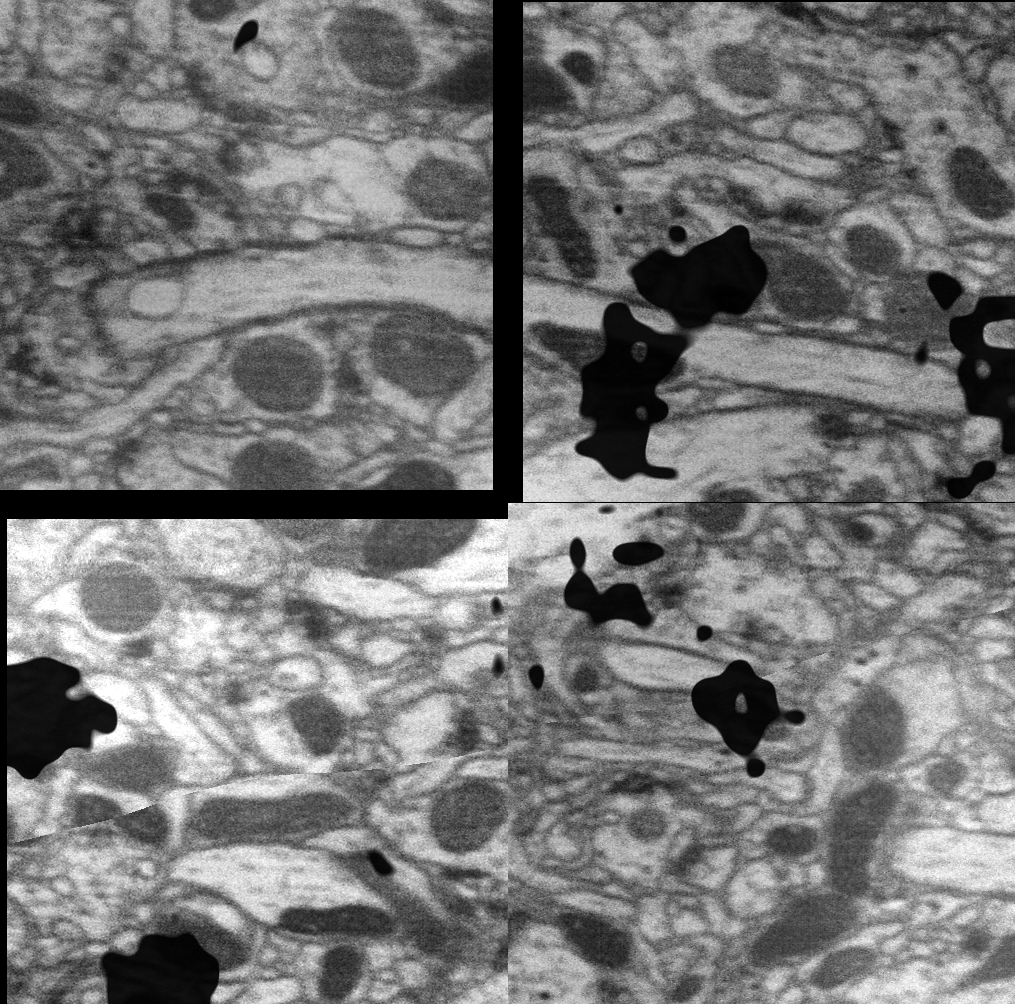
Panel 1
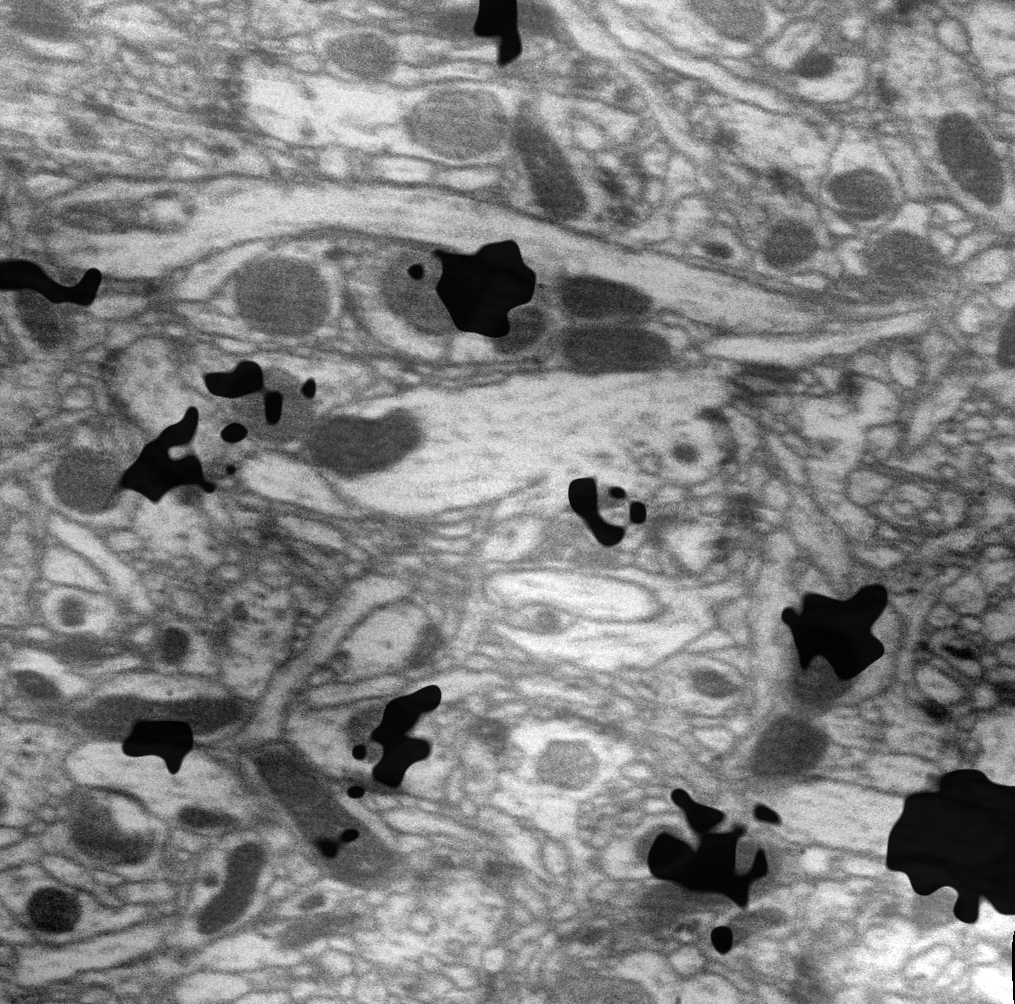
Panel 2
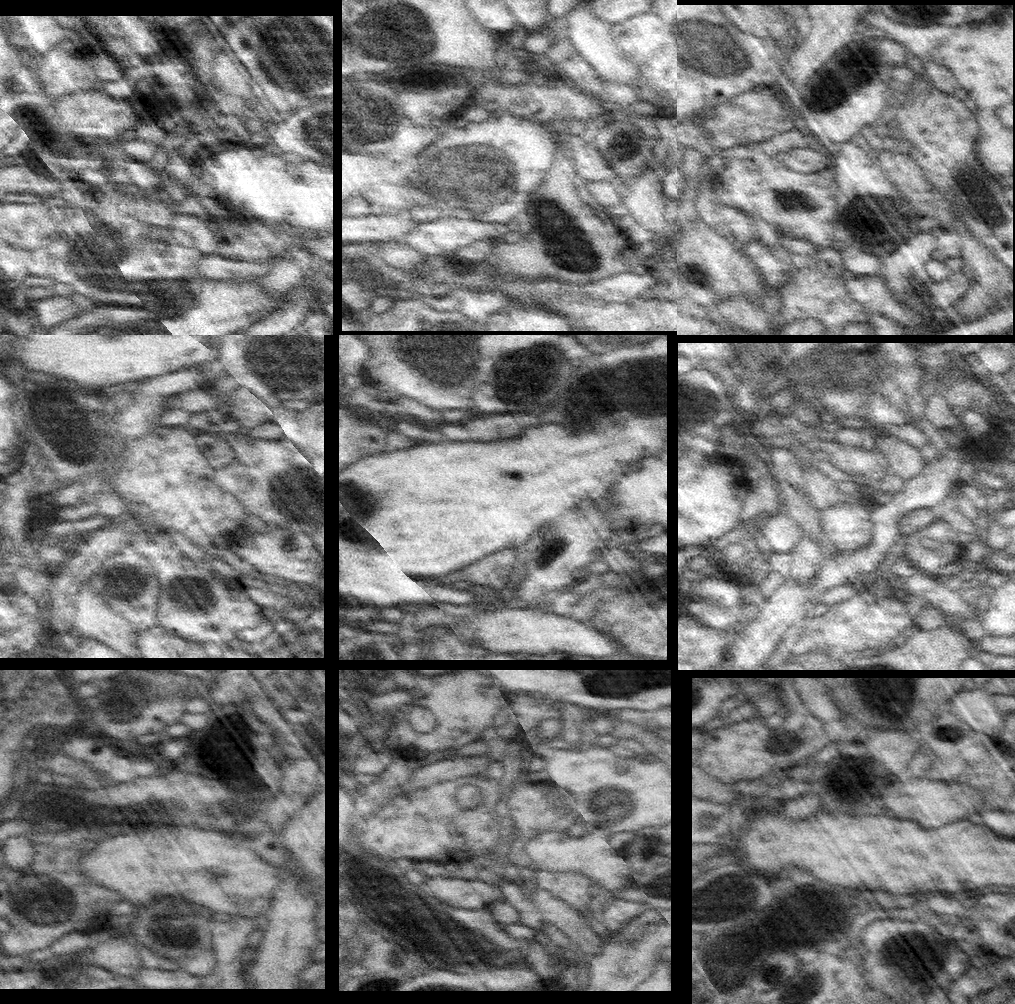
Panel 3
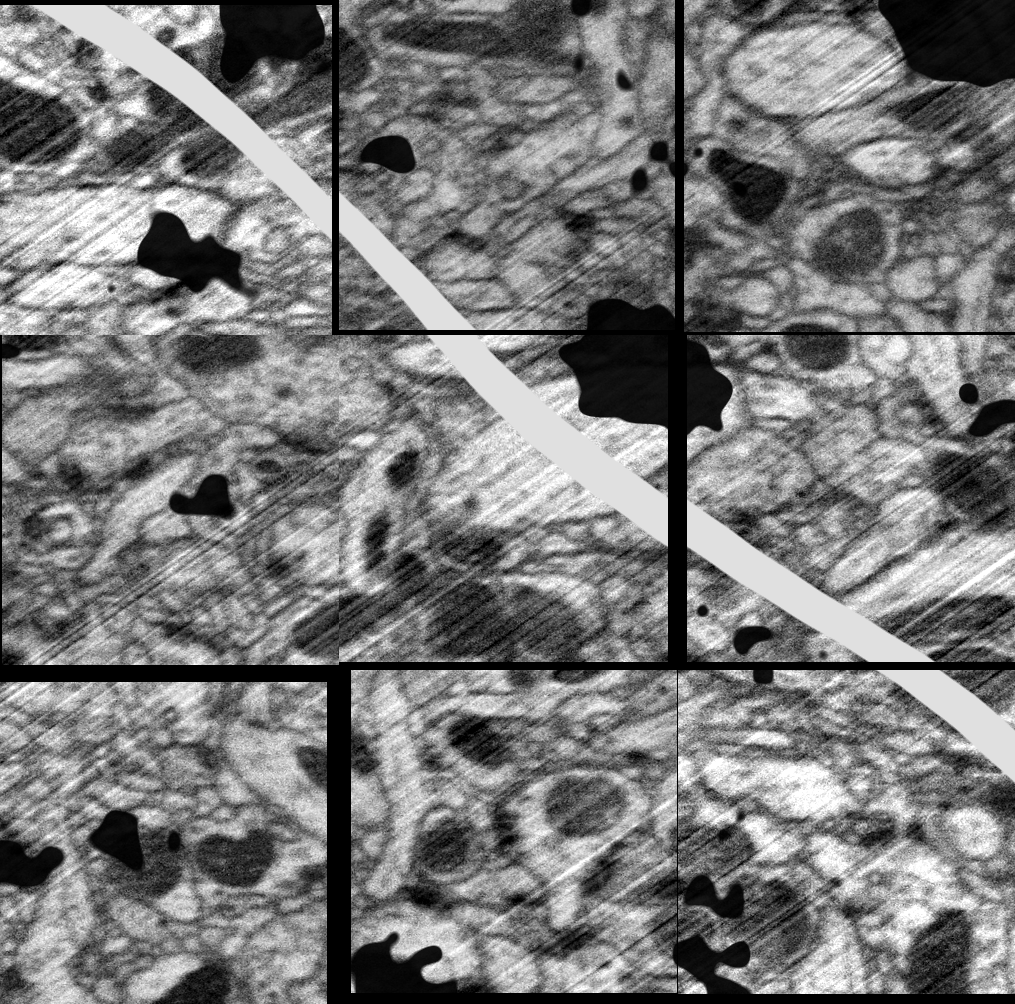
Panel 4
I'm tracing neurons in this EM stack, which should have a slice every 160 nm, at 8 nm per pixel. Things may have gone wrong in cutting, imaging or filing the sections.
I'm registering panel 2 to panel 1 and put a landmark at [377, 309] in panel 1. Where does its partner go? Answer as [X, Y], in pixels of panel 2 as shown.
[385, 241]

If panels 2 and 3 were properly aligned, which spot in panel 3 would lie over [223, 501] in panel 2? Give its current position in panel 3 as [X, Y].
[262, 591]

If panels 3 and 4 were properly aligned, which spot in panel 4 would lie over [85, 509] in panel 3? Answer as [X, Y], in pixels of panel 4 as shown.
[937, 413]

